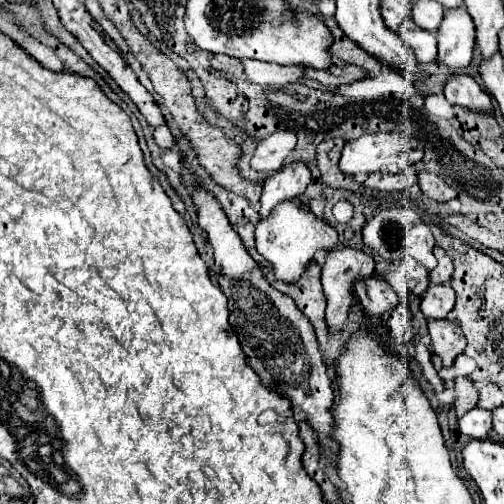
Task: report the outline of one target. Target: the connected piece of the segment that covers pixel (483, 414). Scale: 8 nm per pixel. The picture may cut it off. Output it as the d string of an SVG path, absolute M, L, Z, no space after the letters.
M472 408L458 420L460 432L470 438L486 438L492 428L492 412L482 408Z

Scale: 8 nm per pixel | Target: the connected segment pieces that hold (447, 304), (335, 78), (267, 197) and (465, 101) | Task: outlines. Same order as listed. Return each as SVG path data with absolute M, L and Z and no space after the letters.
M450 282L446 284L430 284L428 290L422 294L420 310L426 318L442 320L454 308L454 290Z
M332 64L332 70L308 70L304 68L304 76L310 80L316 80L324 86L342 86L342 84L352 84L358 80L364 80L368 74L352 64Z
M294 162L294 164L282 166L276 174L266 178L258 212L268 214L268 210L272 210L272 206L276 206L276 202L298 198L306 190L310 180L312 180L312 176L304 162Z
M448 74L444 84L444 96L452 104L460 104L476 112L492 112L490 96L468 74Z

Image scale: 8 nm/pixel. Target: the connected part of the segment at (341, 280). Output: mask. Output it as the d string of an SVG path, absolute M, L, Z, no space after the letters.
M338 246L326 252L326 260L322 266L322 286L324 286L324 294L328 298L328 308L326 308L326 322L330 326L330 330L338 330L344 326L350 304L352 304L352 292L354 292L354 280L358 276L368 278L374 272L374 258L362 250L356 248L346 248L346 246Z

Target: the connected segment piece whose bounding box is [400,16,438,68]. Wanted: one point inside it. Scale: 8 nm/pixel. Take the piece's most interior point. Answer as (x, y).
(423, 42)

